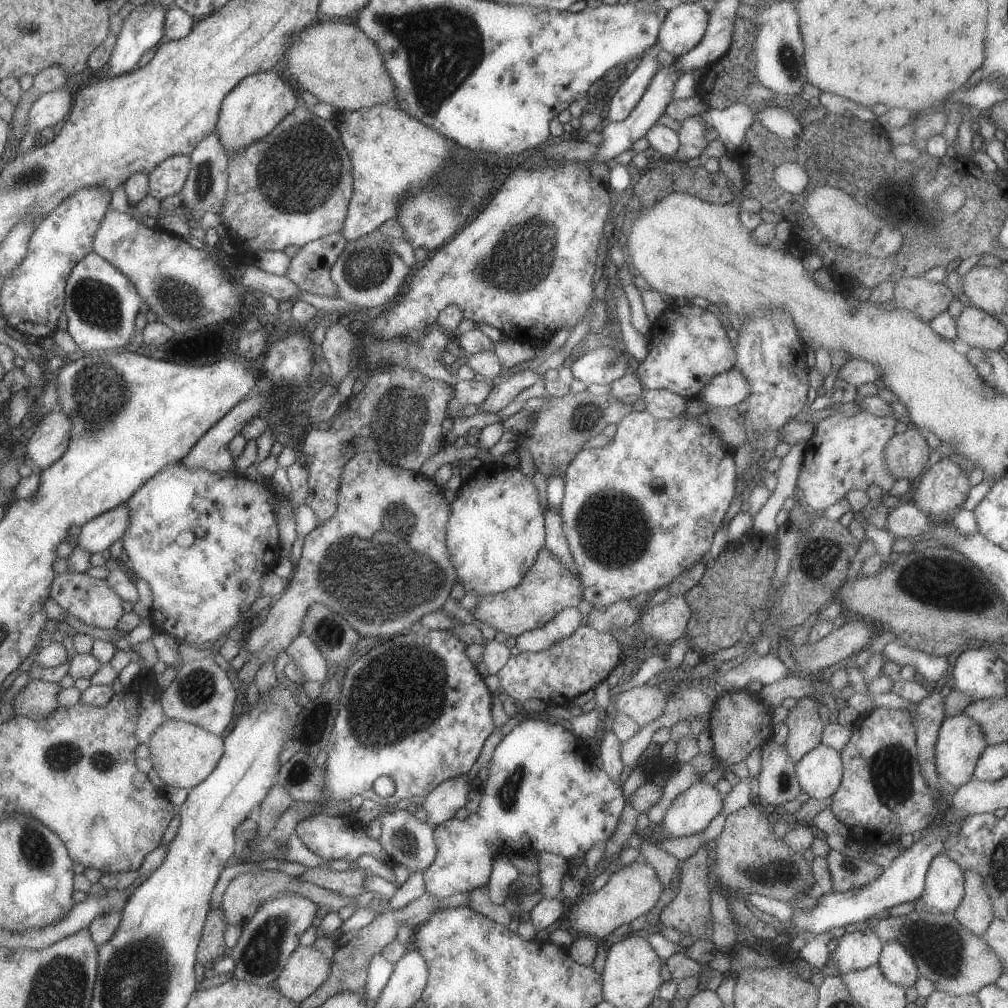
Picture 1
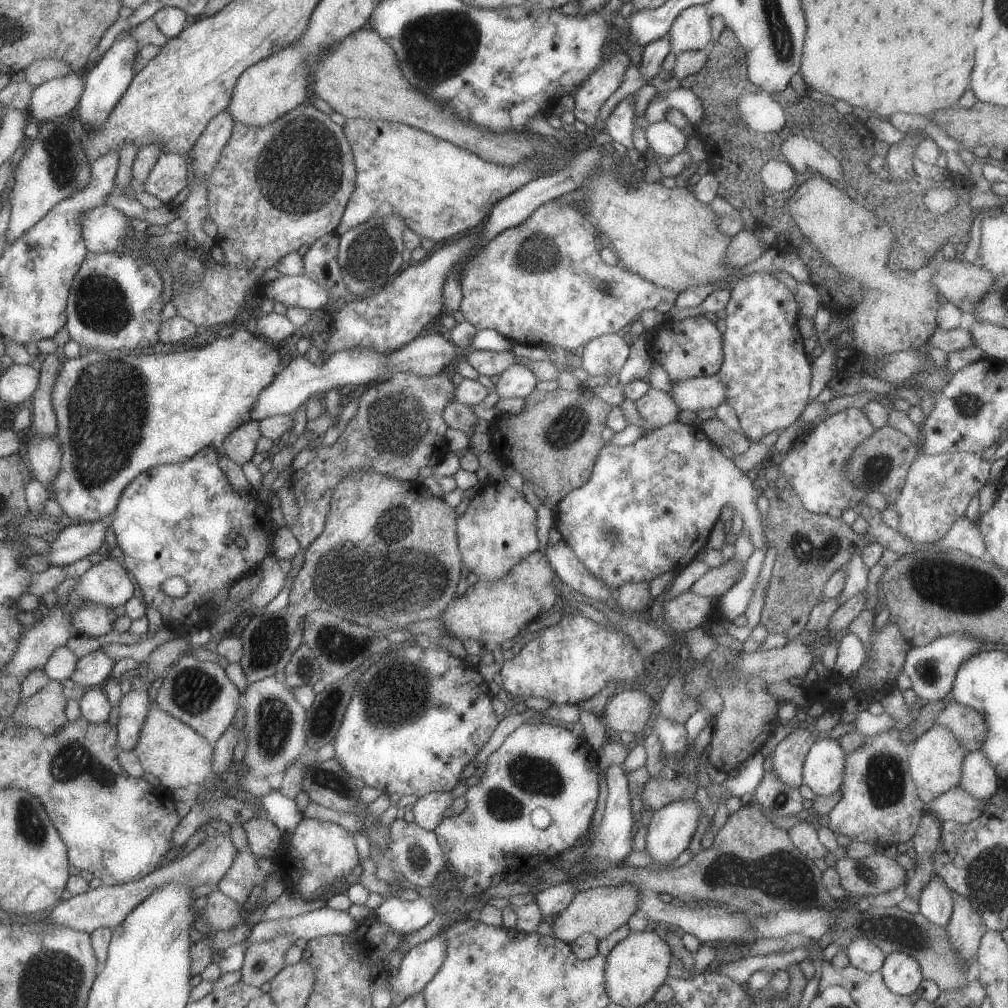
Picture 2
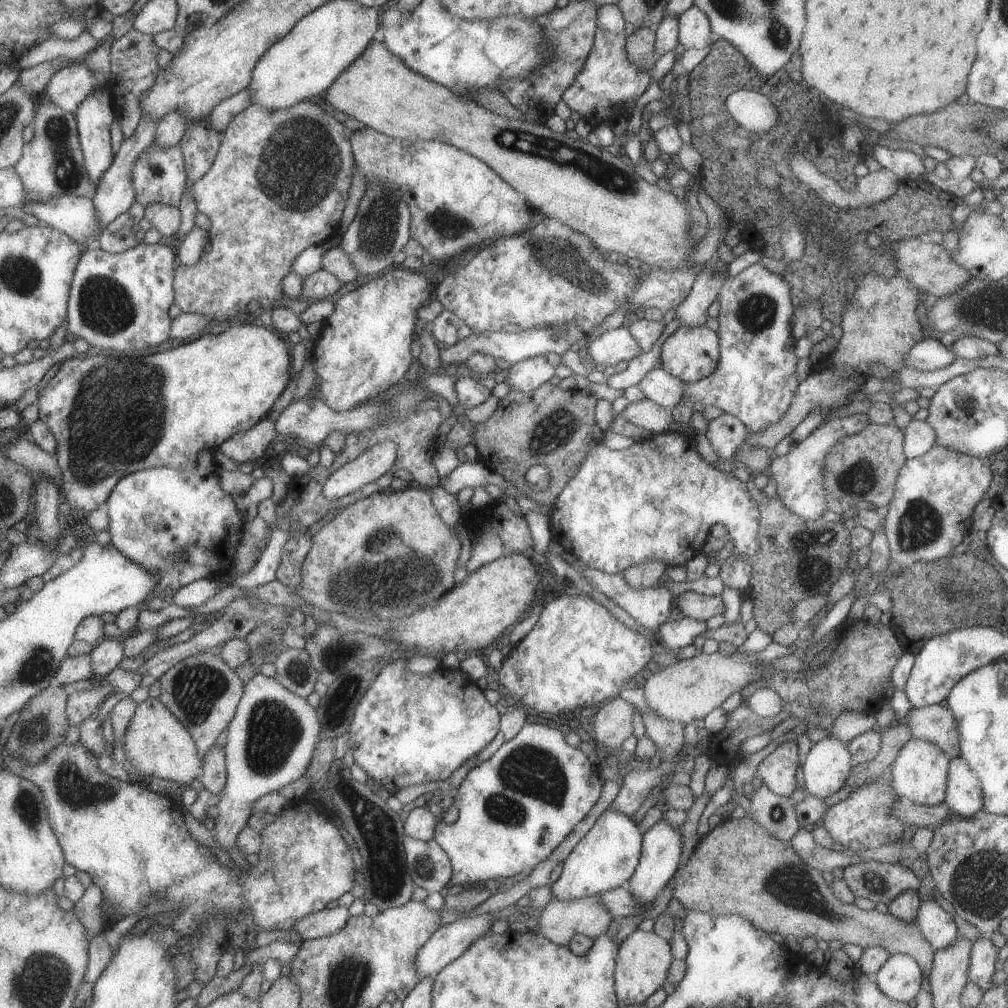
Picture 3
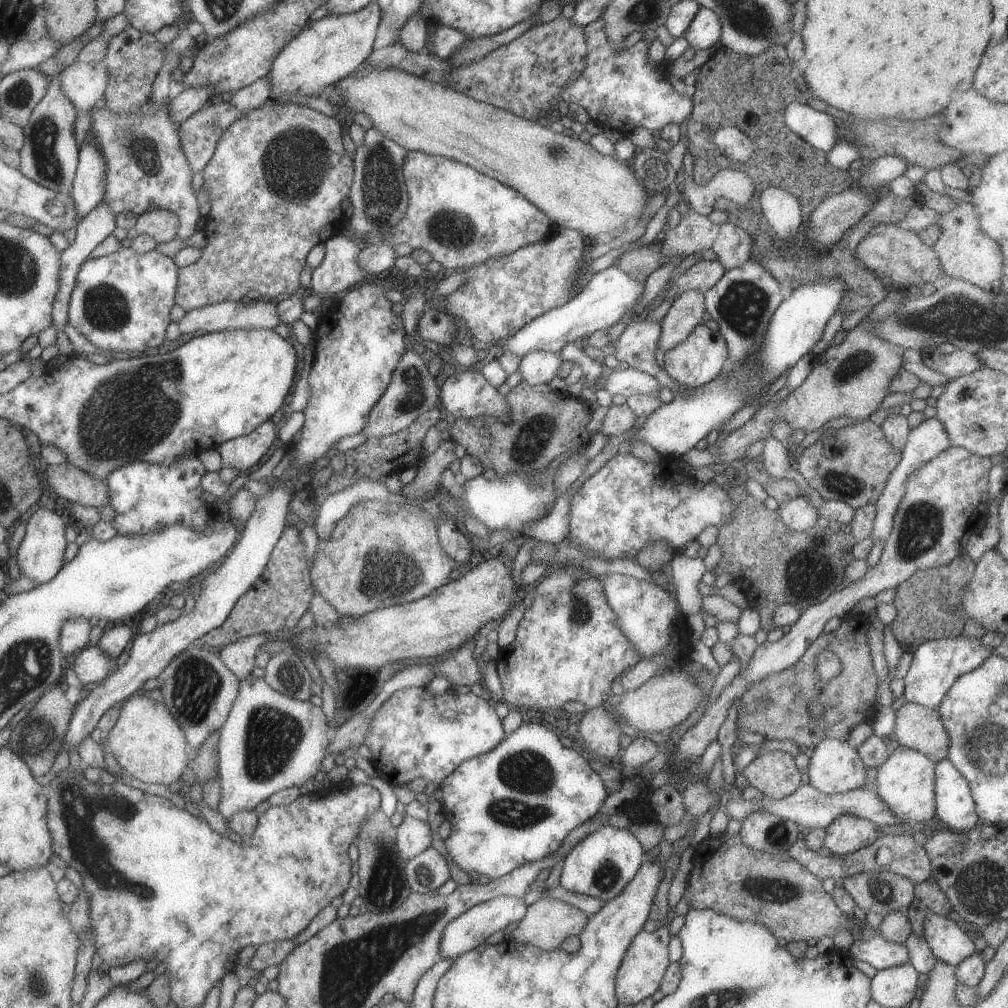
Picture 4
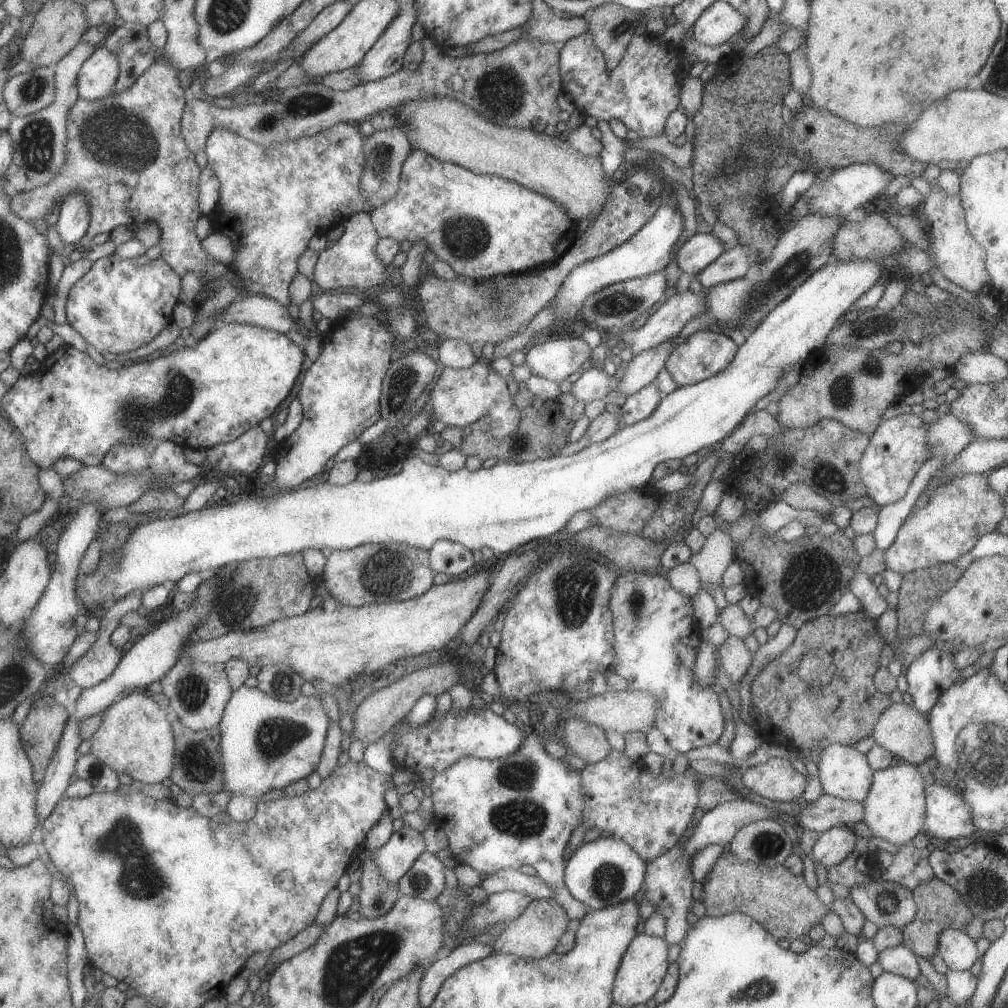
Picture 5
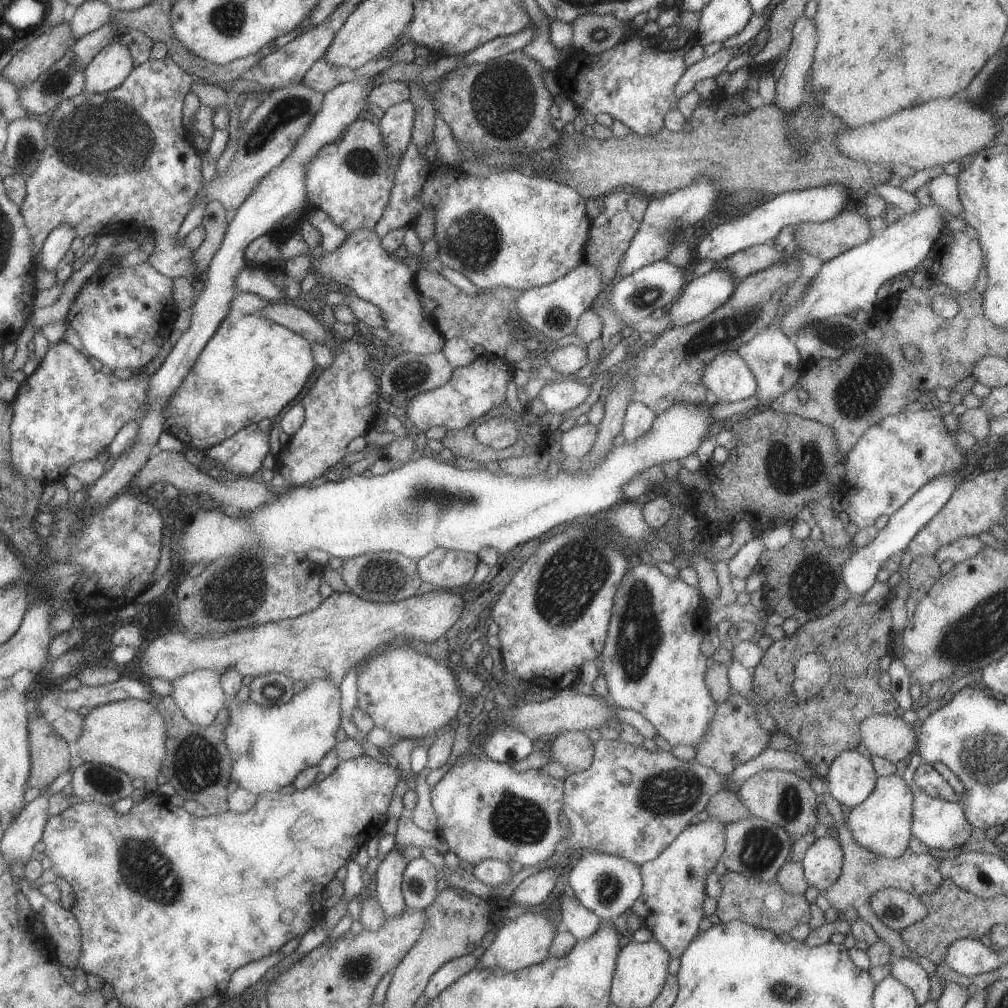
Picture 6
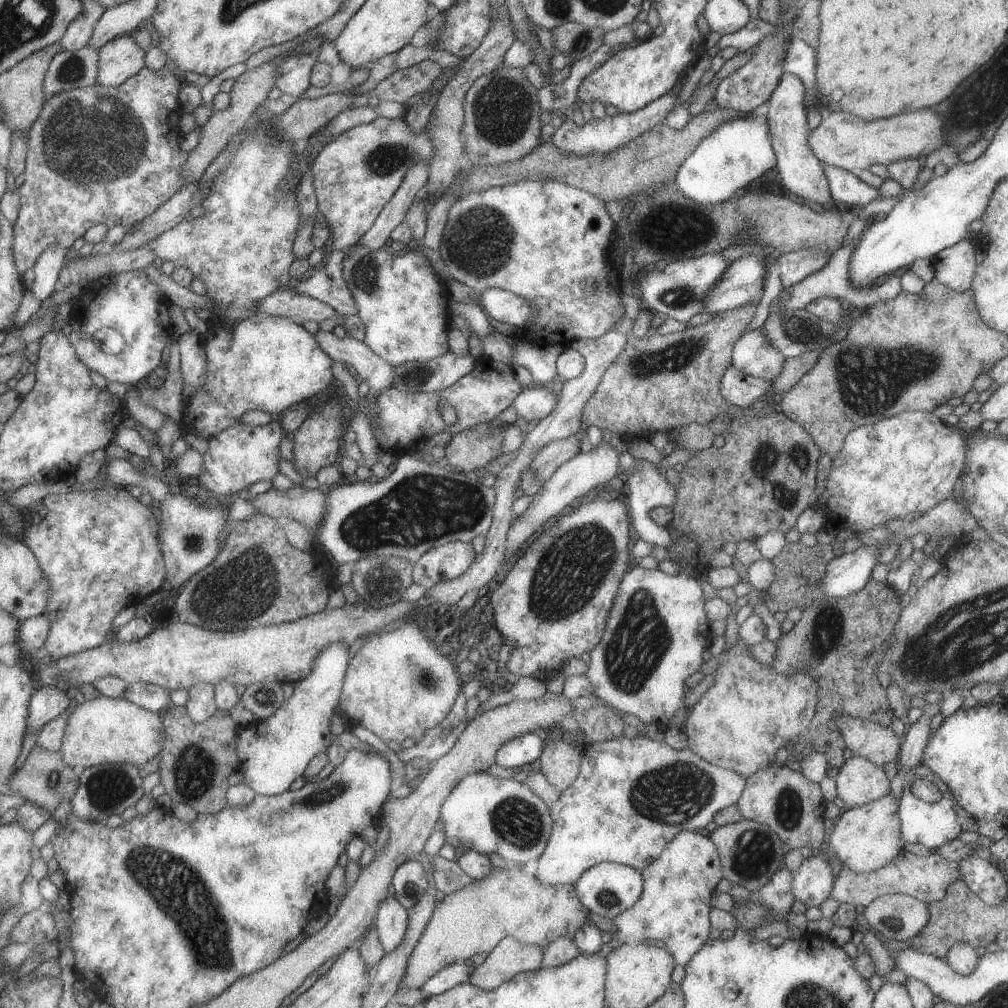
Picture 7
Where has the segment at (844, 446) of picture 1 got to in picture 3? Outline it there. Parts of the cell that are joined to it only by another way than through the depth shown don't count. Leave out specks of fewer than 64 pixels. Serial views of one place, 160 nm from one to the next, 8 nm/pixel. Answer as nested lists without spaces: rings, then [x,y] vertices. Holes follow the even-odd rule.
[[[851,414],[851,416],[843,416],[843,418],[833,418],[829,422],[821,424],[815,428],[809,436],[801,442],[793,443],[791,450],[785,456],[771,456],[768,462],[766,473],[774,480],[776,495],[781,504],[793,512],[795,516],[799,516],[805,522],[811,522],[820,518],[823,512],[827,511],[827,499],[829,495],[825,492],[823,486],[823,462],[825,456],[829,452],[829,448],[833,448],[833,444],[837,444],[837,440],[841,440],[843,436],[857,434],[859,430],[863,430],[870,423],[866,414]]]

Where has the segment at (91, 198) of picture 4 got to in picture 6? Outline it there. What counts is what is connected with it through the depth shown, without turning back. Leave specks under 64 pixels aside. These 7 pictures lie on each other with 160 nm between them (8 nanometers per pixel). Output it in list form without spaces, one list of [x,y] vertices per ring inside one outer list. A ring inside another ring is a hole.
[[[67,223],[60,224],[53,231],[49,231],[43,246],[40,248],[44,269],[52,271],[67,252],[69,243],[76,237],[75,229]]]

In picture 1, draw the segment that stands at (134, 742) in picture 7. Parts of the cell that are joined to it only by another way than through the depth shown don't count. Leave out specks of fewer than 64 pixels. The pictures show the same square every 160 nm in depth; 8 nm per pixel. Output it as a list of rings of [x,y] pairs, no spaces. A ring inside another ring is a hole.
[[[168,719],[155,728],[147,740],[152,769],[165,785],[185,789],[187,792],[200,784],[217,765],[224,752],[224,740],[217,734],[205,732],[195,724]]]

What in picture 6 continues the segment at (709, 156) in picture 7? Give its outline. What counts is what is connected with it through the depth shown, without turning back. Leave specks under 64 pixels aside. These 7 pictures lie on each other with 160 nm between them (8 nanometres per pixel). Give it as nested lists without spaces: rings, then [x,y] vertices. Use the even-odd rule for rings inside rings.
[[[703,176],[697,177],[690,185],[674,190],[667,196],[659,196],[659,198],[651,200],[645,214],[643,214],[643,220],[641,220],[639,228],[629,241],[629,246],[619,257],[614,274],[615,278],[613,278],[611,285],[617,279],[630,275],[645,265],[665,260],[665,256],[675,247],[674,241],[676,235],[679,234],[679,230],[685,230],[687,226],[697,222],[703,214],[711,212],[715,202],[721,200],[722,196],[723,194],[712,185],[712,182],[709,182],[709,179]]]

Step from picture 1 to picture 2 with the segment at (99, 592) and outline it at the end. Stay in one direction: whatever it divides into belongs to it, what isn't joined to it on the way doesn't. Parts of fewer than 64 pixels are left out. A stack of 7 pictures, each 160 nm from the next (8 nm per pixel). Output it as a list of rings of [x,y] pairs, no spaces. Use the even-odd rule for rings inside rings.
[[[85,604],[72,618],[75,633],[97,639],[112,631],[116,615],[111,608],[99,604]]]

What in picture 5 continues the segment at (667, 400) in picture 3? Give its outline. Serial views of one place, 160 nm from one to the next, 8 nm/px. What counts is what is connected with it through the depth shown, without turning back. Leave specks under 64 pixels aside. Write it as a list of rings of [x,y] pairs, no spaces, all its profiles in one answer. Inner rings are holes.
[[[585,366],[578,380],[572,384],[569,393],[584,404],[591,400],[604,400],[611,390],[616,390],[619,381],[619,373],[609,376],[603,369]]]

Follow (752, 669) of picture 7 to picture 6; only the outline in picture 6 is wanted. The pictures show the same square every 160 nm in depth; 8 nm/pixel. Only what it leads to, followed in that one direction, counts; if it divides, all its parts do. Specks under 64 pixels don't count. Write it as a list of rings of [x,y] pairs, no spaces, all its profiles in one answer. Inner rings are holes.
[[[805,653],[795,666],[792,689],[794,695],[804,701],[813,698],[829,680],[829,663],[817,653]],[[730,690],[727,701],[716,704],[716,711],[706,729],[706,735],[695,748],[694,760],[725,777],[736,767],[736,764],[752,759],[765,749],[769,734],[766,727],[761,729],[757,724],[753,708],[746,698]]]

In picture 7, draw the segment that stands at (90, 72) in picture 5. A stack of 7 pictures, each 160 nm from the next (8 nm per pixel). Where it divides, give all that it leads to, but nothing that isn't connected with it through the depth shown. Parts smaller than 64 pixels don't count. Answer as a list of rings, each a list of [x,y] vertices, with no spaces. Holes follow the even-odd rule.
[[[130,34],[115,37],[98,50],[95,83],[116,87],[144,67],[145,53]]]

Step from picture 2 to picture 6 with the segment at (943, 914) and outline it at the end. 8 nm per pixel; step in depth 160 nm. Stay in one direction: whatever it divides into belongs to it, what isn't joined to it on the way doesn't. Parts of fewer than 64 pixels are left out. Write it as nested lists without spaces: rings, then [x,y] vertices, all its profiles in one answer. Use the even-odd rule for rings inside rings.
[[[970,938],[954,940],[947,947],[944,962],[968,980],[978,973],[1003,965],[997,951],[989,950],[979,939]]]

